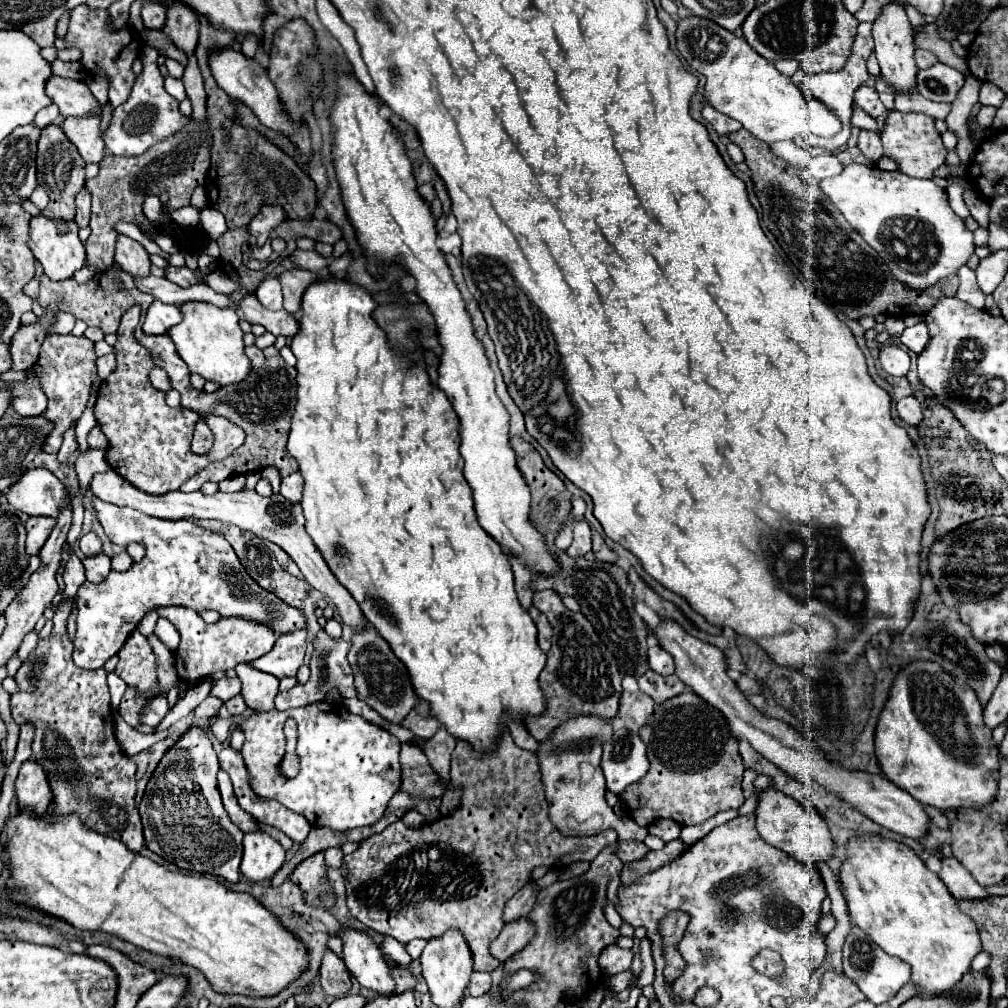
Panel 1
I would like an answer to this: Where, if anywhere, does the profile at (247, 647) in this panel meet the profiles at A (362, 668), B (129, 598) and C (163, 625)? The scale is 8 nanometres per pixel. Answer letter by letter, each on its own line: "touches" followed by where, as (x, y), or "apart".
A: apart
B: touches (252, 620)
C: touches (175, 628)

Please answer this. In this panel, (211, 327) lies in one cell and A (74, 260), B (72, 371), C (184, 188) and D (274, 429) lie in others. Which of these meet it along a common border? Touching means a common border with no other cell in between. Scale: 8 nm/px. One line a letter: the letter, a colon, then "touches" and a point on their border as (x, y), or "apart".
A: apart
B: apart
C: apart
D: touches (178, 353)

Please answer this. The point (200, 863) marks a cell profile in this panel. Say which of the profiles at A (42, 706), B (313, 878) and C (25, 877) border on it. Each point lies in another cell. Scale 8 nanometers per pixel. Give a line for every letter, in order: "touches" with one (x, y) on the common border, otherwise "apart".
A: touches (141, 826)
B: apart
C: touches (201, 873)

